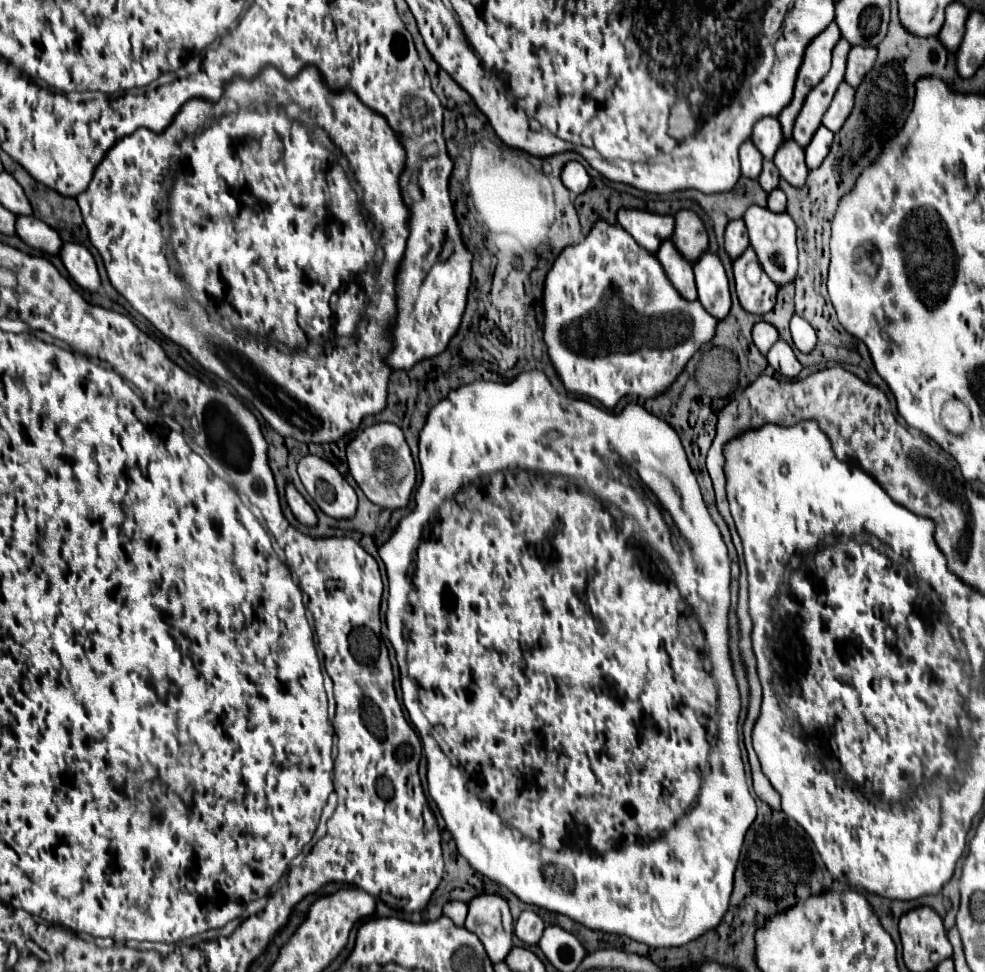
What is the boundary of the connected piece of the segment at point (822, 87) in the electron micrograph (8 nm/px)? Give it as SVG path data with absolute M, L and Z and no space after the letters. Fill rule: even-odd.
M840 40L836 46L834 46L834 52L832 52L832 68L830 72L820 80L818 86L812 88L812 92L806 96L806 102L796 118L796 124L794 124L794 140L804 148L816 128L820 126L822 122L822 114L824 110L828 110L830 102L832 102L832 96L834 92L838 90L840 82L844 80L844 68L846 68L846 58L848 58L848 52L850 52L850 44L846 40Z

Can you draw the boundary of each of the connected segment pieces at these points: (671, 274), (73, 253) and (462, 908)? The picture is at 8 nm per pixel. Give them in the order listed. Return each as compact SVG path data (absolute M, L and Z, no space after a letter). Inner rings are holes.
M666 240L656 258L660 260L666 278L670 280L670 284L674 286L676 292L680 292L680 296L688 302L696 300L696 284L694 284L694 272L692 272L692 264L688 264L688 260L684 260L684 256L680 256L680 252L676 252L676 248L672 248L672 242Z
M64 242L58 252L62 264L66 266L70 278L84 290L96 292L100 286L100 276L96 270L96 262L92 254L76 242Z
M448 902L444 906L444 916L448 916L454 924L458 926L464 926L464 920L466 920L466 904L464 902Z

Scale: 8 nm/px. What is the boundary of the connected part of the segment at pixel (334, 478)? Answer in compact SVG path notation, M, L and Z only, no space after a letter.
M304 456L298 462L298 476L324 514L332 518L352 518L356 514L356 492L330 462L318 456Z

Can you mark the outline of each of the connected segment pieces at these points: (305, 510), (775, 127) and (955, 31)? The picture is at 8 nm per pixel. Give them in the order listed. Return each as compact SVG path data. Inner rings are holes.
M292 484L286 486L286 498L288 498L288 504L292 508L292 514L296 516L296 520L300 524L304 524L304 526L316 526L318 524L318 518L316 518L312 506L298 494L298 490Z
M766 116L760 118L754 128L752 128L752 136L750 136L752 144L760 150L760 154L766 160L772 160L772 156L776 154L778 146L782 144L782 132L780 132L780 124L776 118Z
M952 2L948 6L944 26L938 32L938 40L946 48L946 52L956 52L956 48L964 36L964 20L966 18L968 18L968 10L962 4Z

